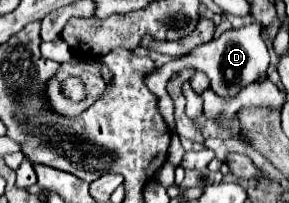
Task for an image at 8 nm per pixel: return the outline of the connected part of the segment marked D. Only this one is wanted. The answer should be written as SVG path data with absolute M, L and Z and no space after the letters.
M247 24L241 28L231 28L225 30L219 38L213 38L197 48L193 48L187 58L177 58L161 68L157 68L151 76L147 76L147 86L161 98L161 108L163 114L167 116L167 124L173 126L173 100L167 96L165 84L173 76L173 72L181 72L185 68L193 66L193 70L203 72L209 78L211 90L221 96L221 98L233 98L237 96L245 86L249 84L259 84L267 80L267 68L269 68L269 50L265 40L261 38L261 24Z

